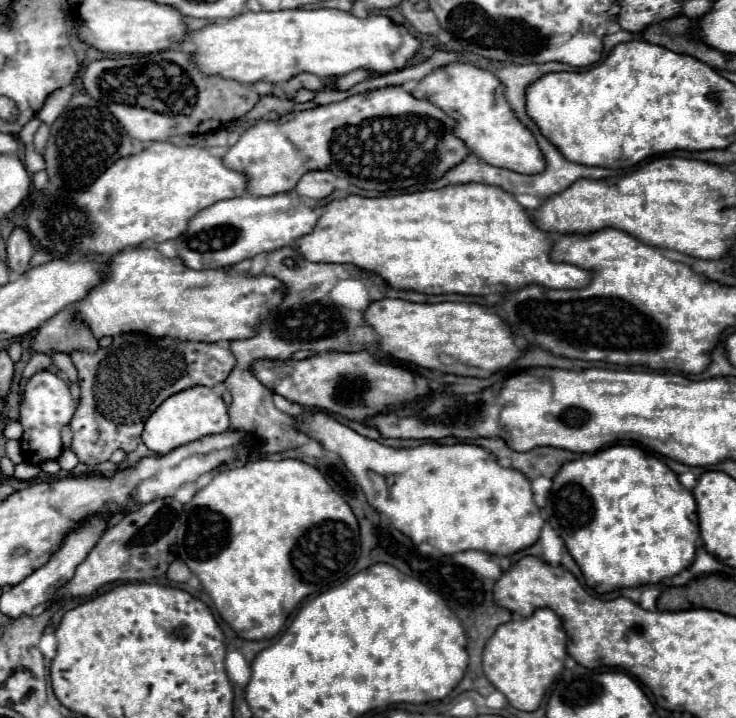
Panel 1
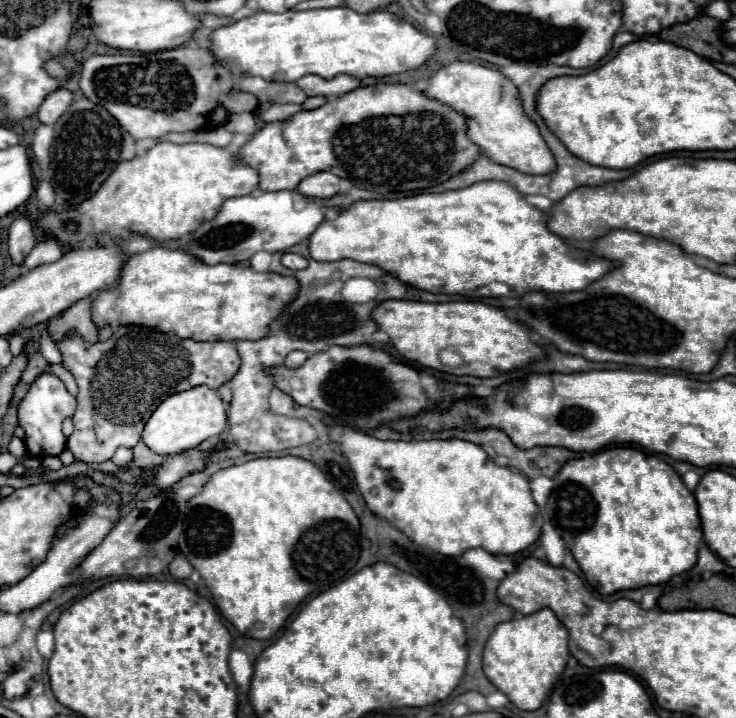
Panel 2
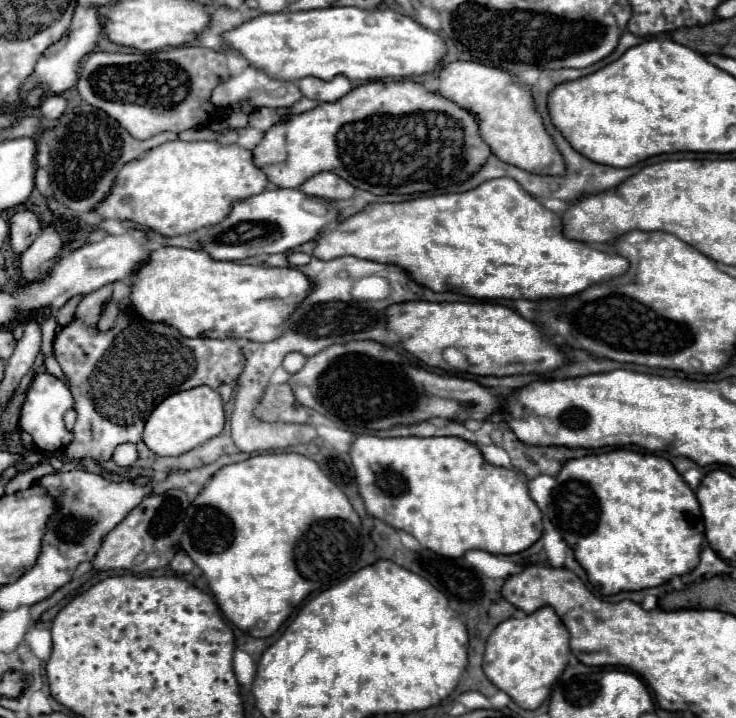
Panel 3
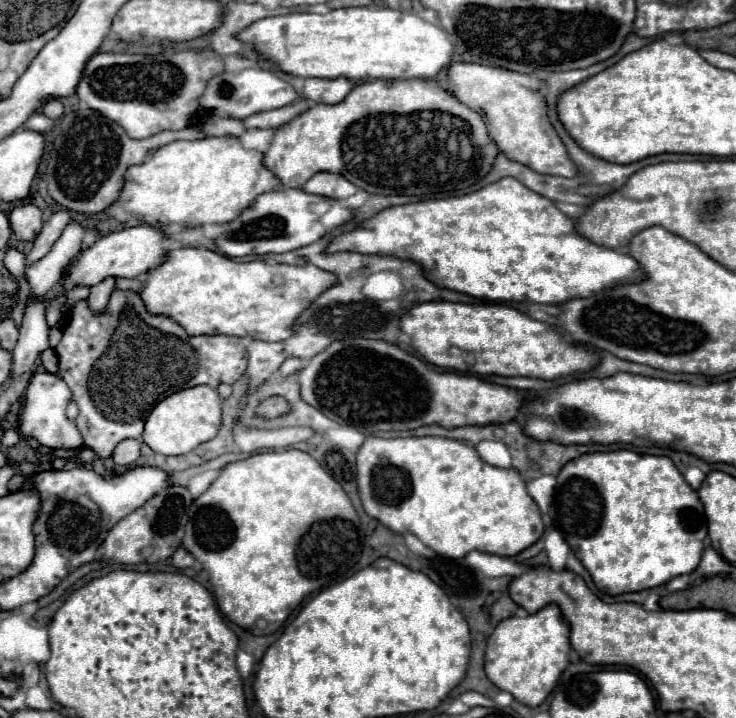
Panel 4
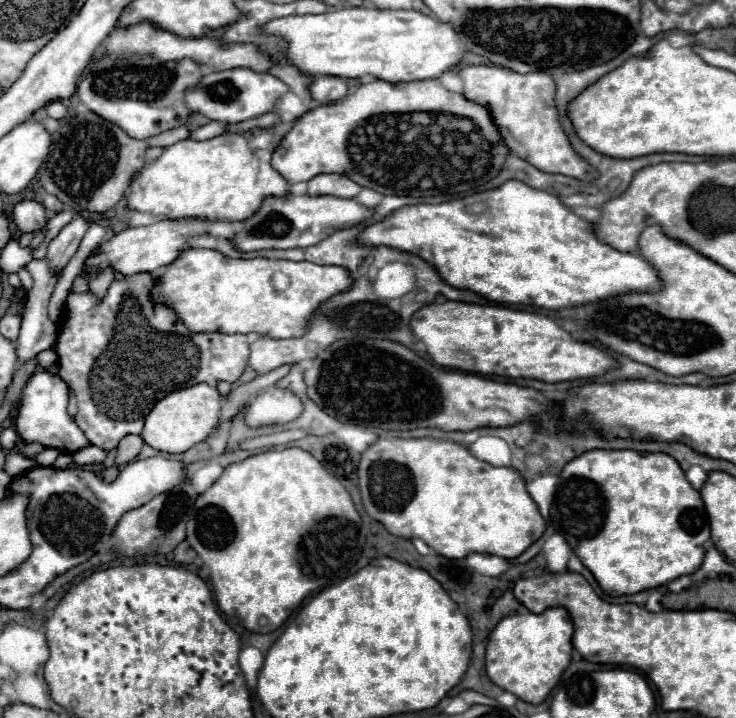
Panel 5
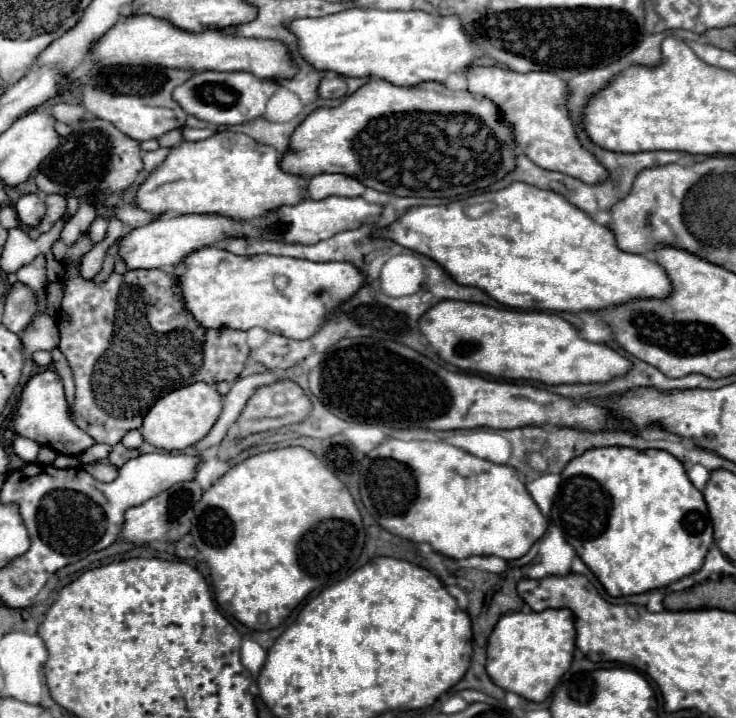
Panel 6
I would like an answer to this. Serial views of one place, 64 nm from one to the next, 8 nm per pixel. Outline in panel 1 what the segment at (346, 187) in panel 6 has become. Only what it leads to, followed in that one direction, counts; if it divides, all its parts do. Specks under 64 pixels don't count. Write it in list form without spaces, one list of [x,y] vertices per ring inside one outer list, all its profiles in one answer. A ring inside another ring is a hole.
[[[310,170],[298,180],[294,192],[298,196],[322,200],[332,194],[334,182],[336,182],[336,176],[330,170]]]

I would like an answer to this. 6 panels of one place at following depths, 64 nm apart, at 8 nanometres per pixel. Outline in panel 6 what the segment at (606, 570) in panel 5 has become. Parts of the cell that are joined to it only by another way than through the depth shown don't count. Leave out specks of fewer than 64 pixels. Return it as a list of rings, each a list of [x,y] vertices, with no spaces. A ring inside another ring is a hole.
[[[592,448],[586,450],[582,456],[570,460],[566,464],[566,468],[562,470],[562,486],[560,486],[560,510],[562,510],[562,530],[564,530],[564,538],[568,540],[568,544],[576,550],[576,554],[582,558],[582,562],[594,572],[594,576],[600,580],[600,584],[604,586],[604,590],[610,596],[630,596],[630,594],[642,594],[654,588],[664,588],[676,580],[680,580],[682,576],[690,576],[696,570],[700,570],[704,556],[712,544],[712,522],[708,516],[708,508],[704,502],[704,496],[700,490],[696,490],[692,486],[692,482],[688,480],[684,466],[680,464],[680,460],[676,460],[672,454],[664,452],[664,450],[634,450],[634,448]]]

